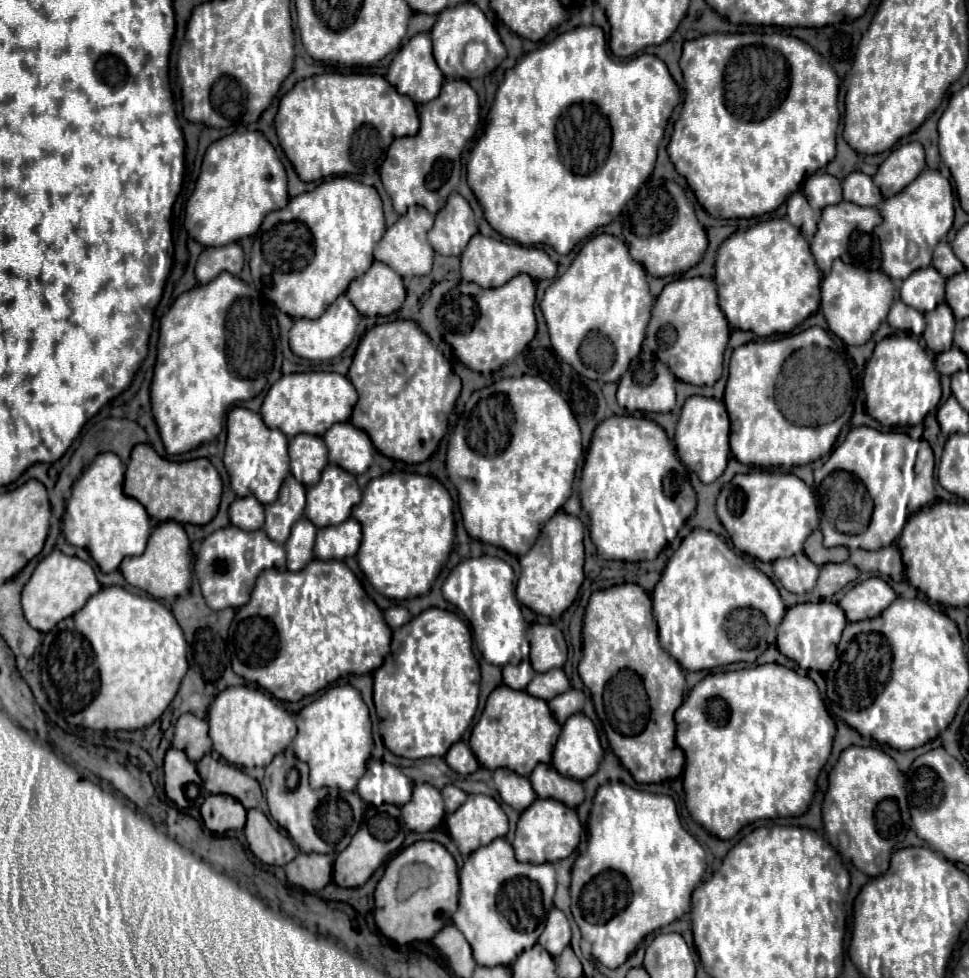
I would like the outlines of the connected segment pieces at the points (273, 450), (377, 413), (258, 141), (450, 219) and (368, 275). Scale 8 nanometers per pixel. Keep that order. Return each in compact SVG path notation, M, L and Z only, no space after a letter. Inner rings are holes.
M235 406L227 414L227 446L223 462L231 478L231 488L237 492L237 496L255 496L261 504L271 504L277 498L279 486L289 474L287 436L277 428L267 428L257 412Z
M393 320L369 328L359 342L347 376L359 394L351 422L369 434L381 454L419 464L437 450L461 392L461 380L417 322ZM359 366L365 366L365 370Z
M257 130L233 132L207 148L195 190L185 206L185 228L203 246L225 246L253 236L267 212L284 208L287 202L287 174L275 148Z
M453 192L445 208L435 216L435 226L429 230L429 244L439 254L461 256L473 234L477 234L475 214L463 196Z
M373 262L363 276L349 284L347 296L363 316L389 316L403 306L405 288L393 268Z

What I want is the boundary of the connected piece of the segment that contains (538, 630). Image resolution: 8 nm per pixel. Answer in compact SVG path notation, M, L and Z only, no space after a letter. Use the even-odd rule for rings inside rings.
M531 624L527 640L531 644L531 664L535 672L547 672L565 664L567 644L555 624Z

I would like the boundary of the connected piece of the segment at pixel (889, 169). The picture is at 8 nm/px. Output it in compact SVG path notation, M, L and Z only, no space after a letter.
M909 142L895 148L887 160L879 166L879 172L873 176L873 182L879 186L885 198L903 190L913 182L919 172L925 168L925 154L919 142Z

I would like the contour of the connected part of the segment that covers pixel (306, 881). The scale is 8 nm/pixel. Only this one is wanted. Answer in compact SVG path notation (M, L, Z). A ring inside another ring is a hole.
M297 854L293 862L285 866L291 884L309 892L319 892L331 882L333 856L329 854Z

